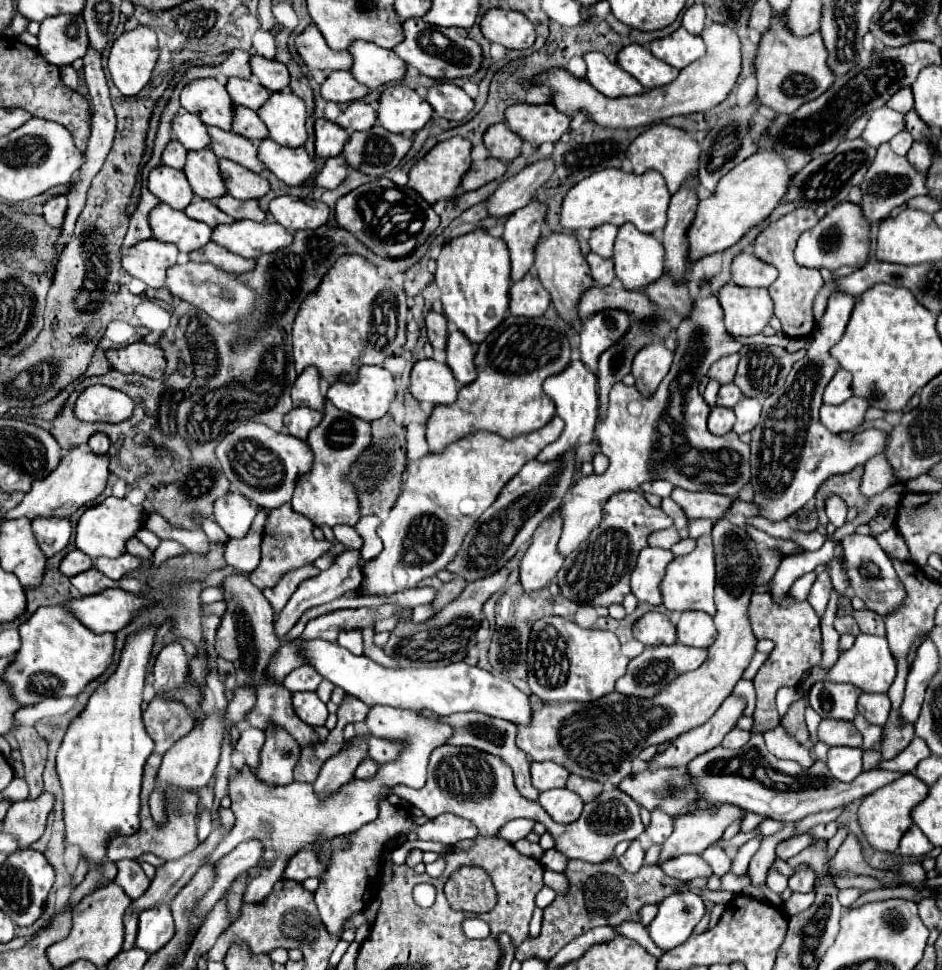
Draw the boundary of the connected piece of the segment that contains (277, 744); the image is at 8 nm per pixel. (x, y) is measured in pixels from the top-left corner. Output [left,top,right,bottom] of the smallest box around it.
[253,729,301,785]

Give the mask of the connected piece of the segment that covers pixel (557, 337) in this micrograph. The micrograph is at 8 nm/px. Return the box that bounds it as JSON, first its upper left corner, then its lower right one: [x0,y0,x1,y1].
[427,315,571,453]

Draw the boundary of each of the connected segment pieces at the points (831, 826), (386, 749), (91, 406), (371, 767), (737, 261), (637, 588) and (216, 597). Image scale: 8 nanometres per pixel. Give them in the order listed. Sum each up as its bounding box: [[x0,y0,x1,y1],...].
[[809,823,837,841],[367,735,401,765],[75,385,135,423],[355,759,379,779],[731,253,777,287],[631,547,675,605],[201,587,225,603]]

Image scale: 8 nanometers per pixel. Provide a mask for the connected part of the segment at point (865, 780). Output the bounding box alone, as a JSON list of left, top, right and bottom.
[687,731,901,821]

